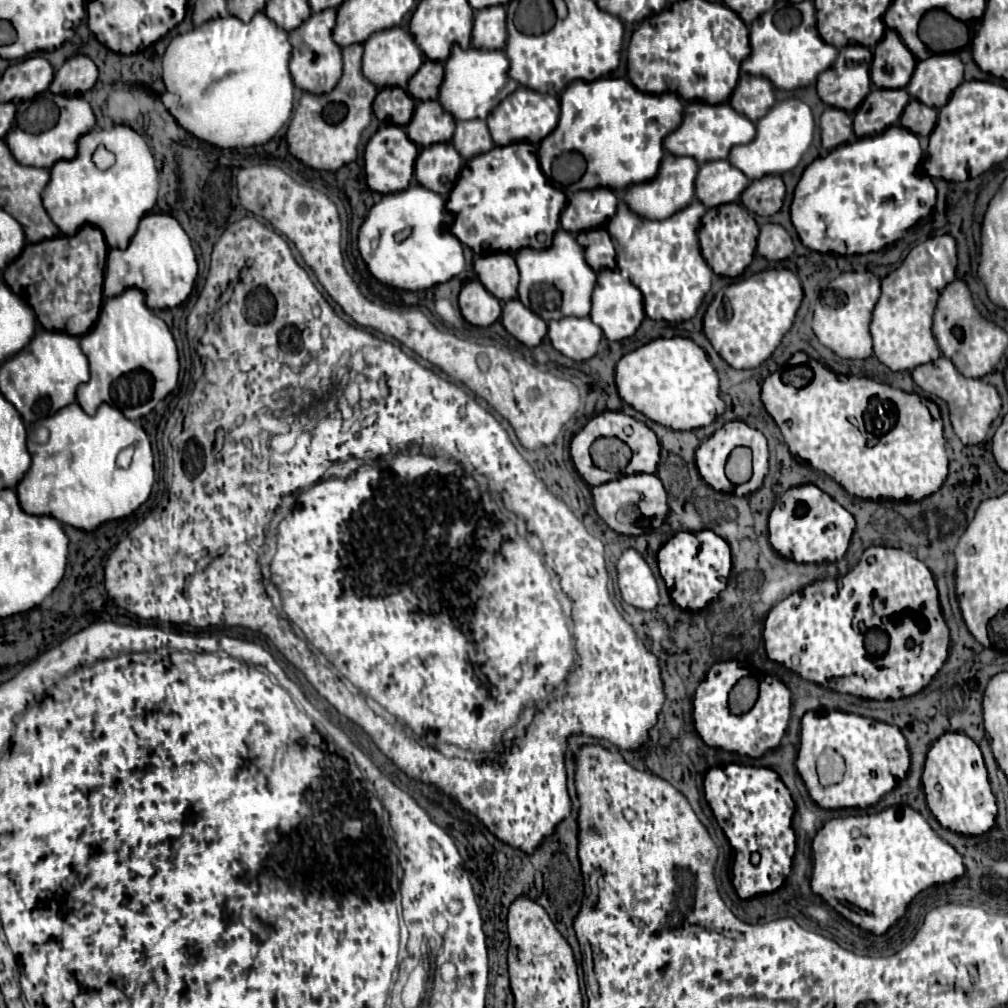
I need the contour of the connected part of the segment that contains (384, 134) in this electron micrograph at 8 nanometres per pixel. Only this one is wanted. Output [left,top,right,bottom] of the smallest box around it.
[364,124,418,194]

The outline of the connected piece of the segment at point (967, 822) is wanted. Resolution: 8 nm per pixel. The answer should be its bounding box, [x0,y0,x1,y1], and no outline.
[922,732,996,836]

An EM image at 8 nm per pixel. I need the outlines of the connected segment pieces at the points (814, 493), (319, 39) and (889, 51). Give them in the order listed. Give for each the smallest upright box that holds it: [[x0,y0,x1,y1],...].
[[768,484,855,564],[290,8,342,94],[870,30,916,88]]

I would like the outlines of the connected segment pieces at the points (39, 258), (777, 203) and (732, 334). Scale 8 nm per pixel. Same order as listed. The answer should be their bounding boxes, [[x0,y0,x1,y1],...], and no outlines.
[[2,226,108,336],[740,176,786,216],[704,270,802,370]]

